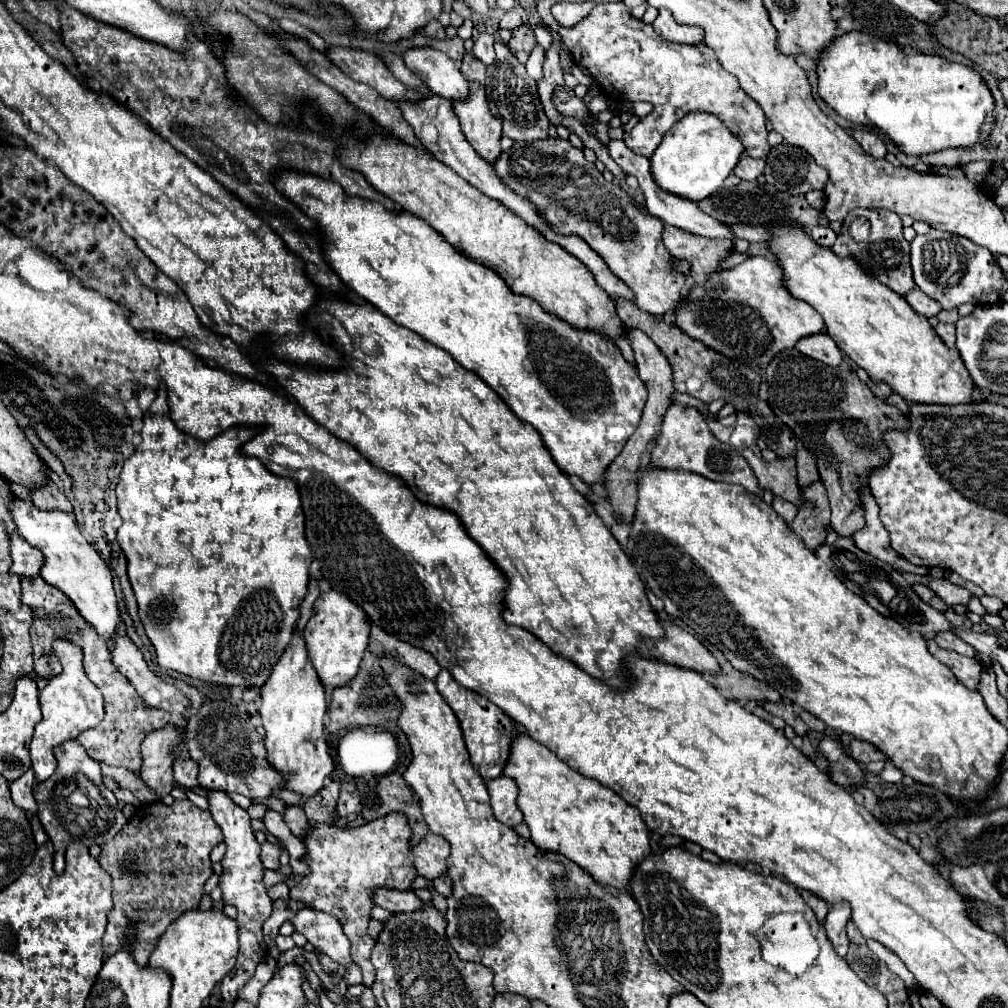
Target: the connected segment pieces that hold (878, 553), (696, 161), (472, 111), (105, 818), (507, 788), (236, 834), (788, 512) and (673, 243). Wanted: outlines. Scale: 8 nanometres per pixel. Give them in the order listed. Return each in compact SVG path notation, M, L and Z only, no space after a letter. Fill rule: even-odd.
M864 486L864 488L860 490L860 502L862 502L862 508L864 508L866 526L852 536L854 544L856 544L860 550L864 550L864 552L868 552L868 554L884 560L886 564L890 564L890 566L896 568L896 570L914 572L914 574L926 576L926 574L928 574L926 568L910 566L908 560L904 560L902 556L898 556L898 554L892 550L890 540L888 540L888 532L886 532L886 528L882 526L882 522L880 522L880 518L878 518L878 504L876 504L876 500L874 500L874 496L872 496L872 492L870 492L868 486Z
M688 112L674 128L670 128L650 158L652 176L662 190L668 190L676 196L698 202L710 194L714 194L744 152L742 140L734 136L726 128L726 124L718 122L718 116L710 116L708 112Z
M474 82L468 84L470 84L470 96L466 96L466 100L452 100L452 108L460 120L466 140L486 162L492 164L502 152L500 148L502 122L494 118L490 112L484 86Z
M76 740L56 746L54 756L58 760L58 768L46 782L38 782L34 786L34 798L38 802L38 818L50 842L54 844L54 872L62 874L64 872L64 852L72 840L86 836L86 838L92 838L92 844L106 844L126 824L126 818L122 810L118 808L118 802L112 790L108 790L102 784L98 762L90 760L86 750ZM76 792L80 792L88 802L82 802L82 806L78 806L78 802L70 798Z
M498 776L498 780L488 782L488 794L490 794L490 806L502 824L514 828L522 822L522 812L516 806L518 788L516 782L508 776Z
M210 792L210 814L216 820L216 824L224 832L224 842L228 844L228 850L222 858L222 868L224 872L220 874L220 888L222 888L222 900L224 904L230 904L238 910L238 932L240 932L240 952L236 966L228 972L228 976L222 978L220 982L220 992L226 1002L234 1002L238 998L238 990L246 984L248 978L252 978L254 968L258 962L266 956L268 948L264 942L262 934L262 924L272 912L272 900L266 894L266 886L262 882L262 862L260 862L260 844L254 838L254 830L250 826L250 816L246 810L242 810L238 804L234 804L224 792Z
M774 498L772 508L774 508L782 518L784 518L784 522L786 522L786 524L790 524L790 522L794 520L796 512L798 512L790 502L786 502L786 500L782 500L782 498Z
M664 226L662 240L672 256L692 264L692 278L696 284L704 284L708 276L718 270L718 260L732 252L732 240L702 238L674 226Z

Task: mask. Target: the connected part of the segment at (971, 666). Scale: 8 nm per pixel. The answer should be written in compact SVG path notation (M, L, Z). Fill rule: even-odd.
M926 640L928 650L934 654L934 658L938 658L940 662L944 662L946 666L950 666L952 674L970 690L978 692L978 684L980 684L980 674L982 674L982 664L973 657L966 657L952 650L944 650L940 648L934 640Z

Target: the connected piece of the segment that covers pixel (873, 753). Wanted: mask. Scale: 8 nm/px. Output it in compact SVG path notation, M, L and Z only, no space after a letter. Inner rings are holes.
M852 740L852 742L850 742L850 754L852 754L856 760L864 762L864 764L868 764L868 762L872 762L872 760L882 760L882 762L886 762L886 756L882 756L882 752L878 752L878 748L874 748L874 744L870 744L870 742L866 742L866 740Z

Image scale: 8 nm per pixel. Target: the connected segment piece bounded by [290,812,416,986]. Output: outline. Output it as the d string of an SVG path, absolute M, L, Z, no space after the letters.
M392 812L372 822L366 822L356 828L336 826L336 824L316 824L306 830L302 844L306 846L304 862L308 864L306 876L290 888L290 898L302 902L308 908L332 914L342 924L348 940L352 942L350 954L352 960L362 968L364 986L374 982L374 966L370 964L370 950L374 938L368 936L368 920L372 910L372 890L378 886L408 890L416 868L412 864L412 854L408 850L410 826L404 814Z

